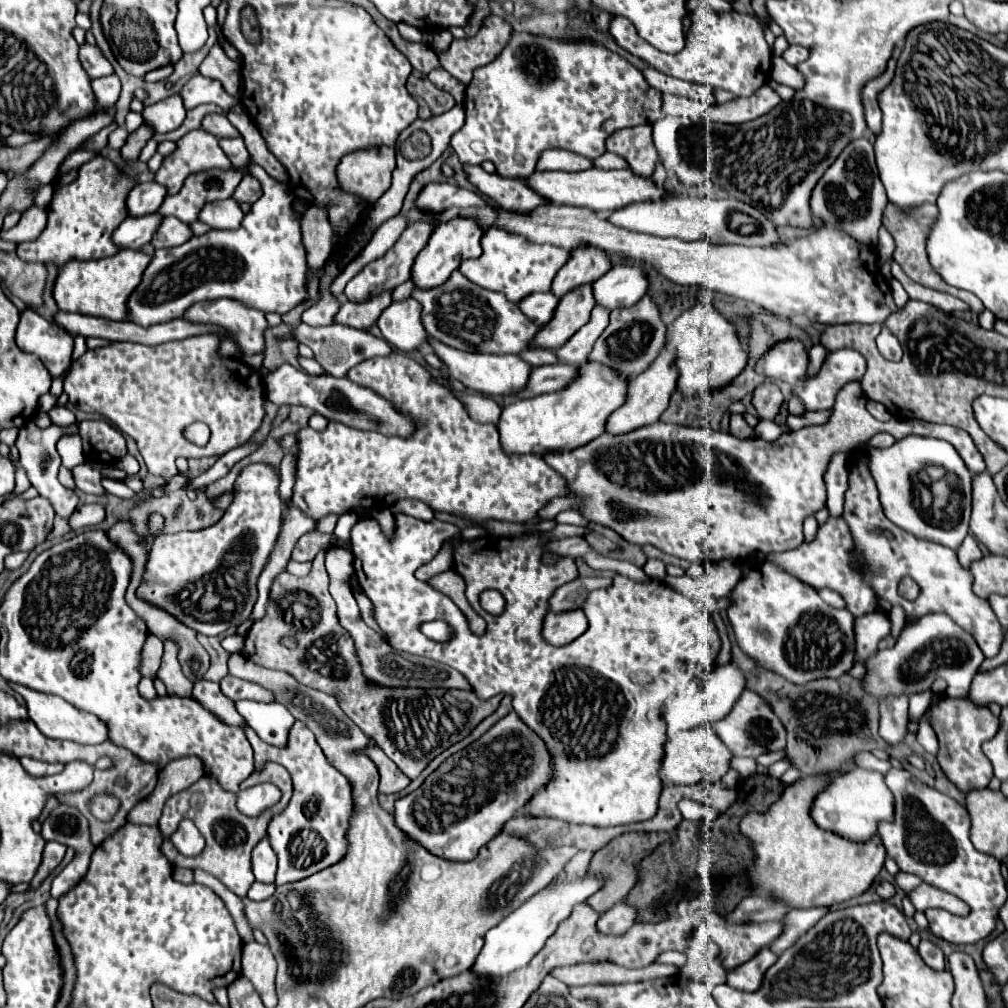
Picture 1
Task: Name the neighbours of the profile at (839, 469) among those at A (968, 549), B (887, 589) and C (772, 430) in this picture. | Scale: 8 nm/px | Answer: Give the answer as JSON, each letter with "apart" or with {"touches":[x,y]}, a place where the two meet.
{"A":"apart","B":{"touches":[846,484]},"C":"apart"}

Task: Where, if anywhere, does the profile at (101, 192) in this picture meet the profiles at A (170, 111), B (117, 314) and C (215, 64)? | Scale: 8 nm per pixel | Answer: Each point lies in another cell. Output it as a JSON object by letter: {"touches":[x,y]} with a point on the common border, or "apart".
{"A":"apart","B":{"touches":[88,260]},"C":"apart"}

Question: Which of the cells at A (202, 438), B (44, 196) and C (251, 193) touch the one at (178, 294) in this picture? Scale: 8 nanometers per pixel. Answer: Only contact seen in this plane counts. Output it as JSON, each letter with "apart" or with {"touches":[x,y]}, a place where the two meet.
{"A":"apart","B":"apart","C":{"touches":[260,185]}}

